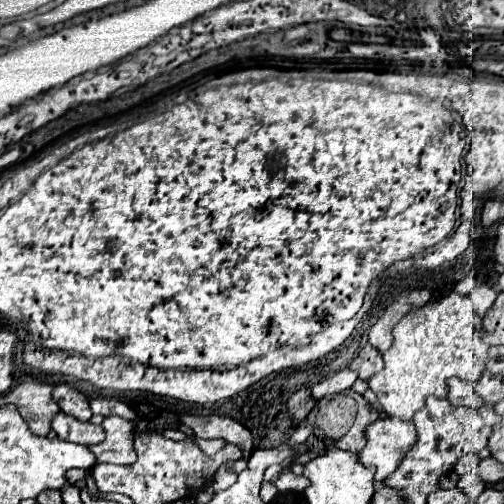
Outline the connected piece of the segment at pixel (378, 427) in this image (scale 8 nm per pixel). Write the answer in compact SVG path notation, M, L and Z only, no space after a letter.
M394 417L378 419L366 429L366 447L358 453L364 467L374 467L374 479L382 483L392 475L410 447L416 443L416 427L412 421L400 421Z

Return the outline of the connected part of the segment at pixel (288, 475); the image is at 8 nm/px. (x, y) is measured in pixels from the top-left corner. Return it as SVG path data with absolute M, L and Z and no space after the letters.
M286 471L282 473L278 479L276 479L276 487L280 493L288 493L288 491L304 491L306 487L310 485L310 481L302 475L294 475L292 471Z

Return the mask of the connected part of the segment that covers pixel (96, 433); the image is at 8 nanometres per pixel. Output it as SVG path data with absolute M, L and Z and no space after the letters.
M62 411L52 419L52 431L64 441L82 443L82 445L88 445L88 447L102 443L102 439L104 439L104 429L100 425L82 423L74 417L68 417Z

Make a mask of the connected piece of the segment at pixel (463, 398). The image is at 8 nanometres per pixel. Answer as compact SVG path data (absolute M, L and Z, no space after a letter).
M450 379L448 387L450 387L450 395L448 395L448 401L450 401L450 403L454 403L454 405L474 407L474 409L480 409L480 407L484 405L482 397L476 395L472 383L468 383L468 381L460 381L460 379Z

